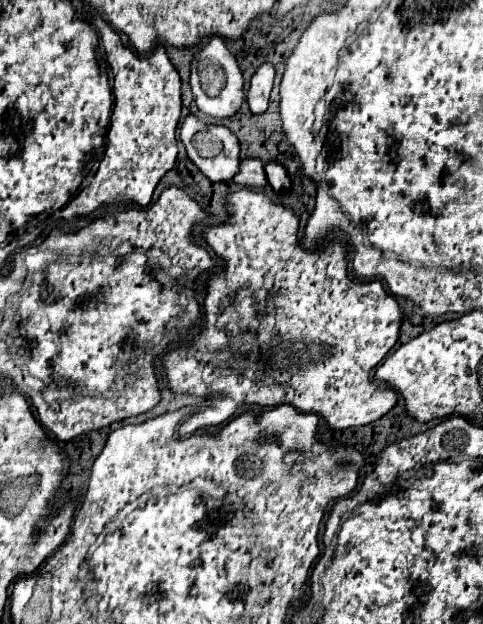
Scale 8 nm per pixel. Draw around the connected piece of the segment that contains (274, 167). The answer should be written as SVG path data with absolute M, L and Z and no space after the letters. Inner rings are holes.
M277 162L265 164L265 174L267 174L267 180L269 180L269 184L273 186L275 192L291 188L291 180L287 176L287 170L281 164L277 164Z

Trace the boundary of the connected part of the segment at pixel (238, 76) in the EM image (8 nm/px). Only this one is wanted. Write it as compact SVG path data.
M219 36L207 38L205 44L201 44L199 50L193 54L189 84L191 84L197 108L203 114L213 116L217 120L229 118L229 116L237 114L239 108L241 108L241 104L245 102L243 74L241 74L241 70L237 66L237 60L233 58L233 54L227 50L223 38L219 38Z

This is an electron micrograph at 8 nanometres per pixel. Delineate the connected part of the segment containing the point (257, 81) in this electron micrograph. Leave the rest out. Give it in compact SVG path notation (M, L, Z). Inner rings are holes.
M269 62L261 64L259 70L253 74L247 90L247 104L253 114L263 114L267 110L269 94L273 88L273 76L275 76L275 68Z

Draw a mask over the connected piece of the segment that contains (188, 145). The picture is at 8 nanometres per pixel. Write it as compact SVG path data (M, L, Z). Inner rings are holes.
M189 114L183 124L181 124L181 132L179 138L187 150L189 160L201 170L201 174L205 174L211 182L225 182L225 180L233 180L235 172L239 170L239 140L237 136L225 128L225 126L217 126L217 124L205 124L199 118L195 118L193 114Z

